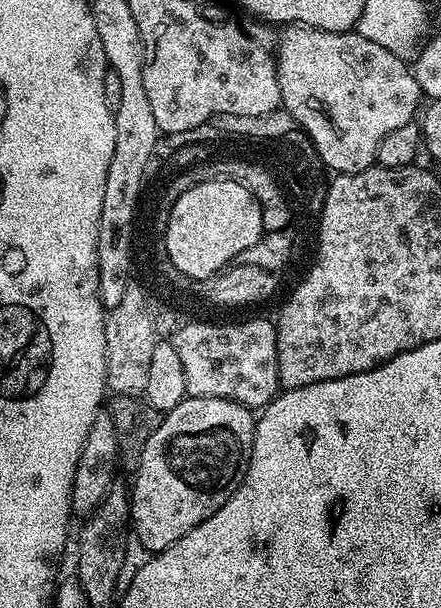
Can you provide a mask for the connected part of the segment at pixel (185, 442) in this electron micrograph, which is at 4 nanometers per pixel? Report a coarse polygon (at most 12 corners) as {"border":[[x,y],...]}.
{"border":[[228,398],[163,414],[129,490],[134,537],[177,544],[221,504],[169,464],[247,466],[256,415]]}

